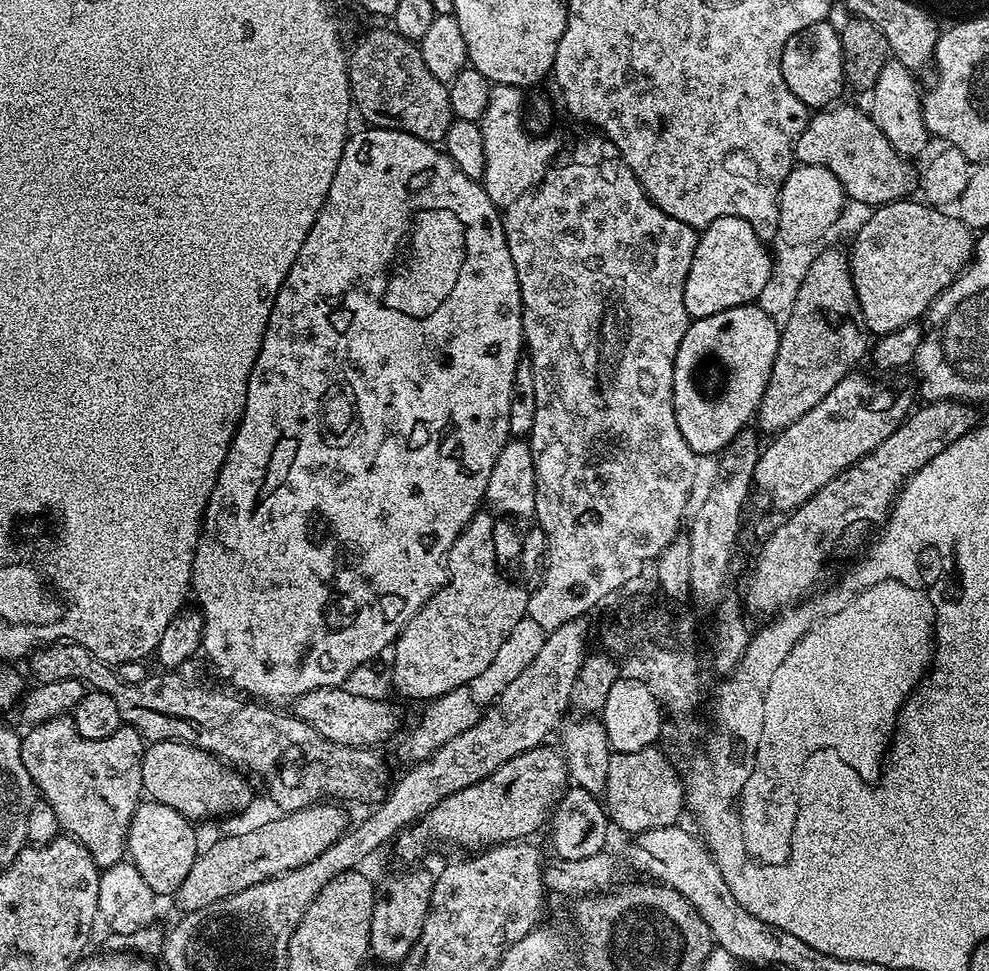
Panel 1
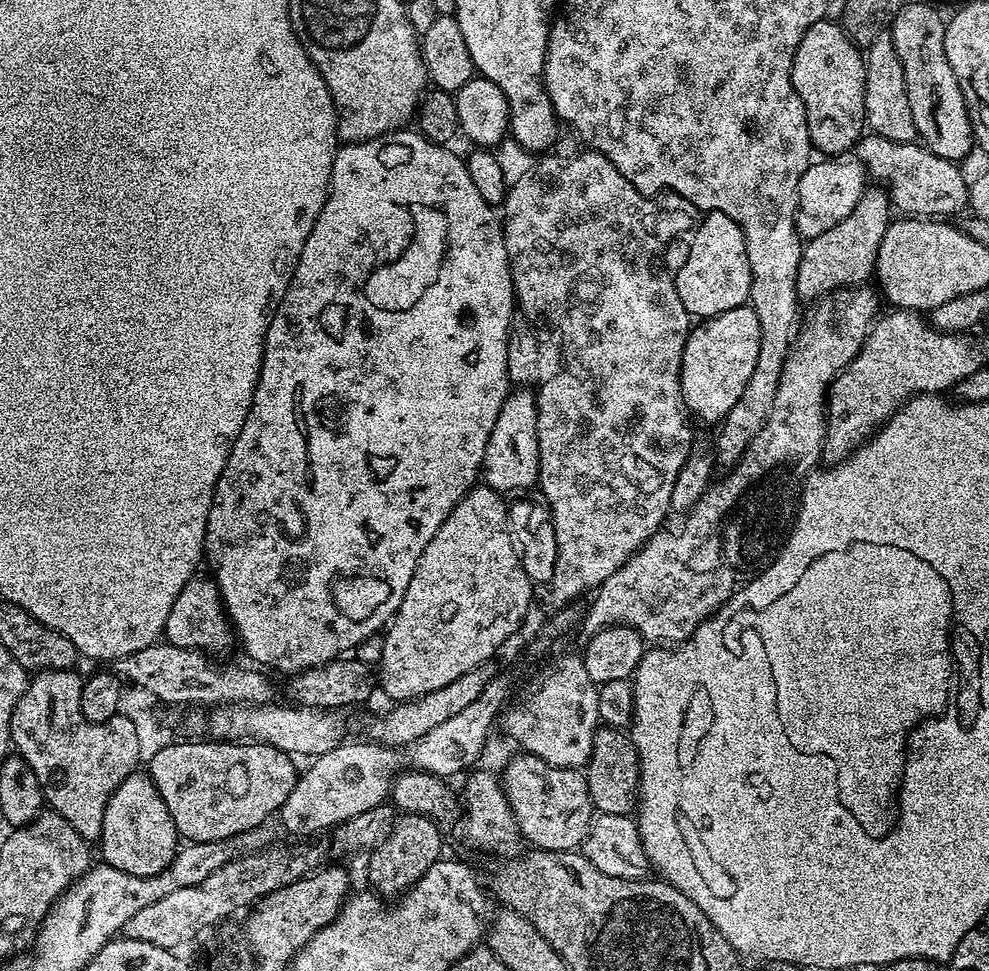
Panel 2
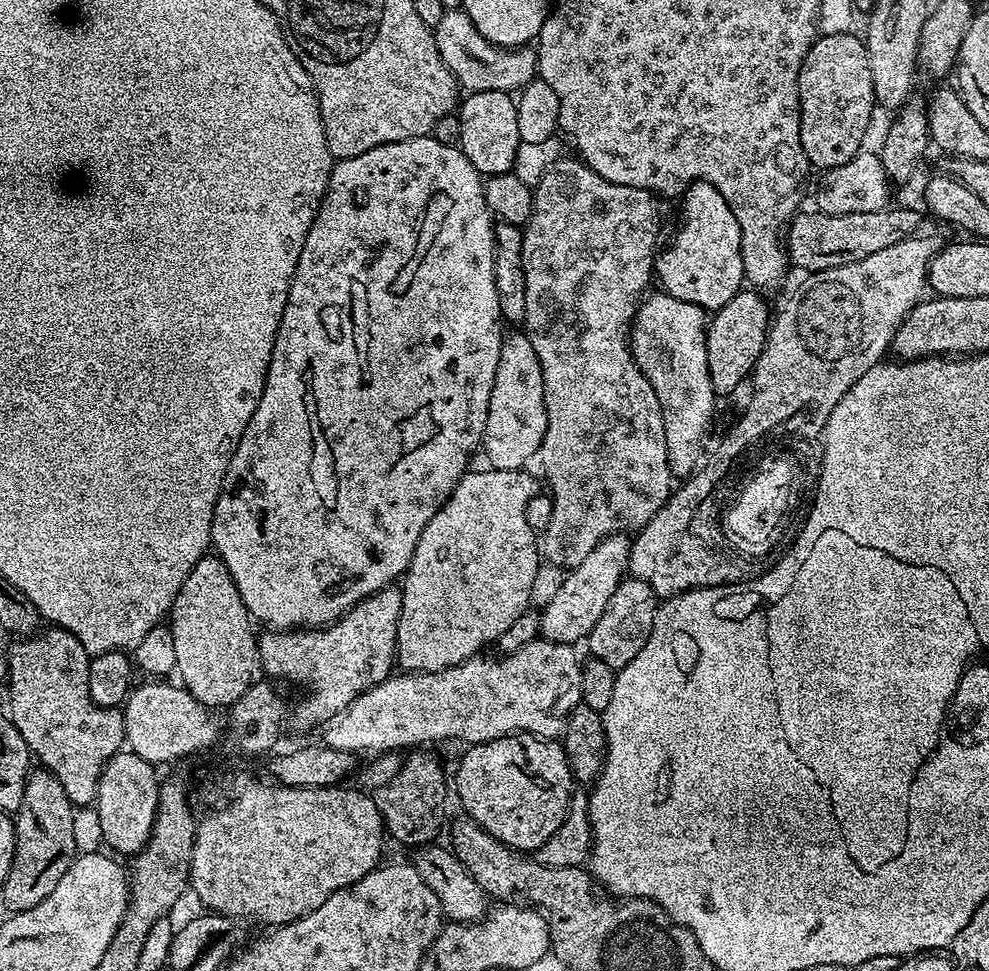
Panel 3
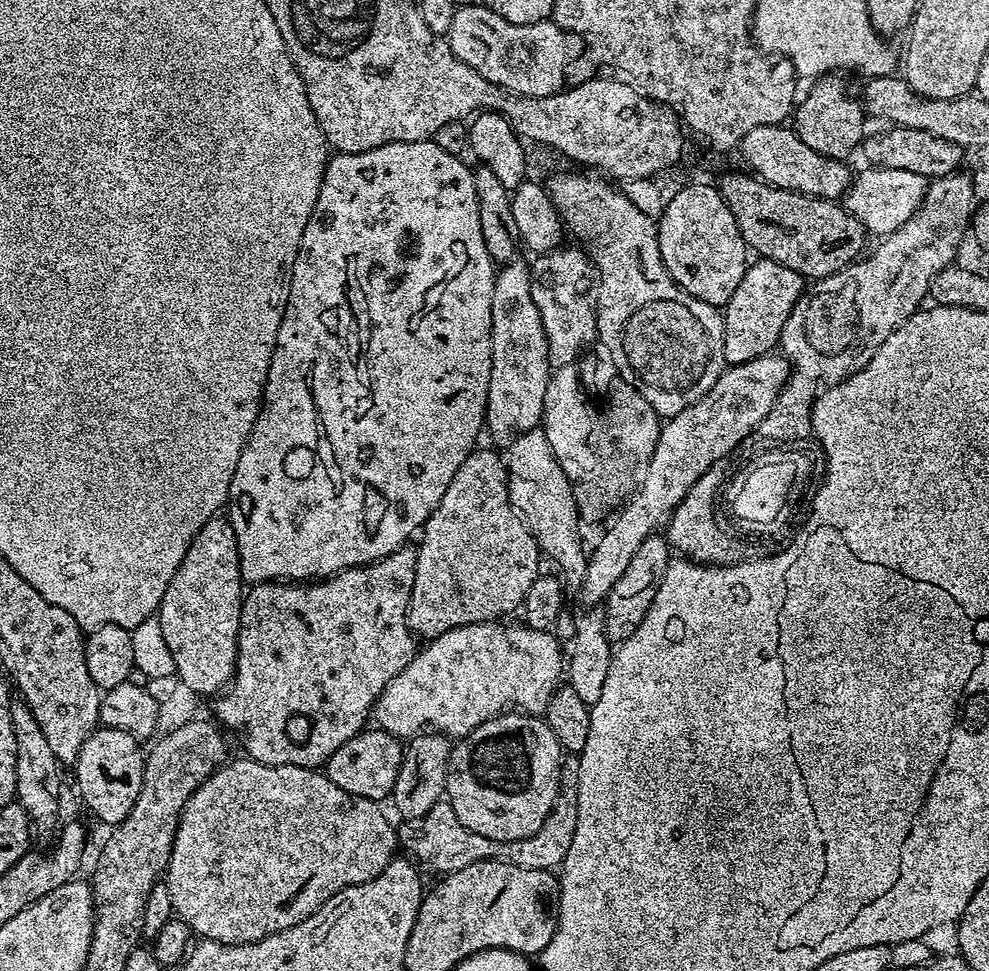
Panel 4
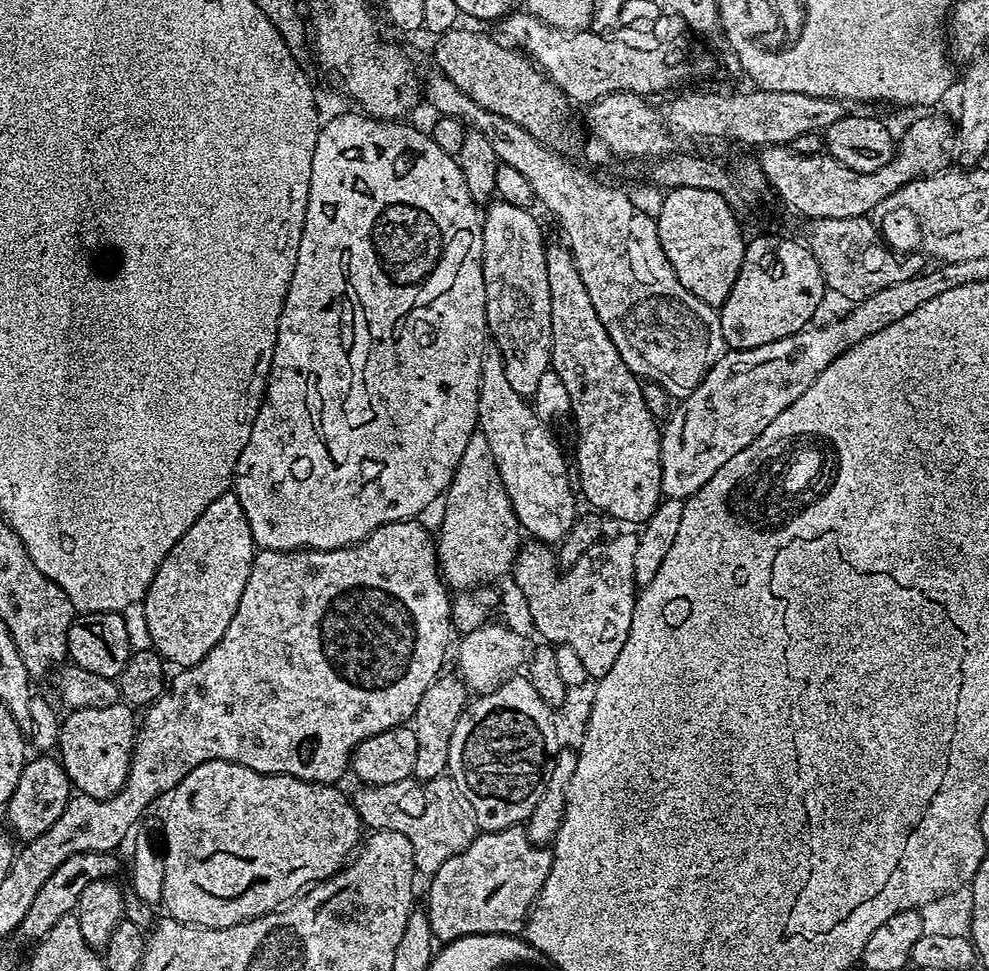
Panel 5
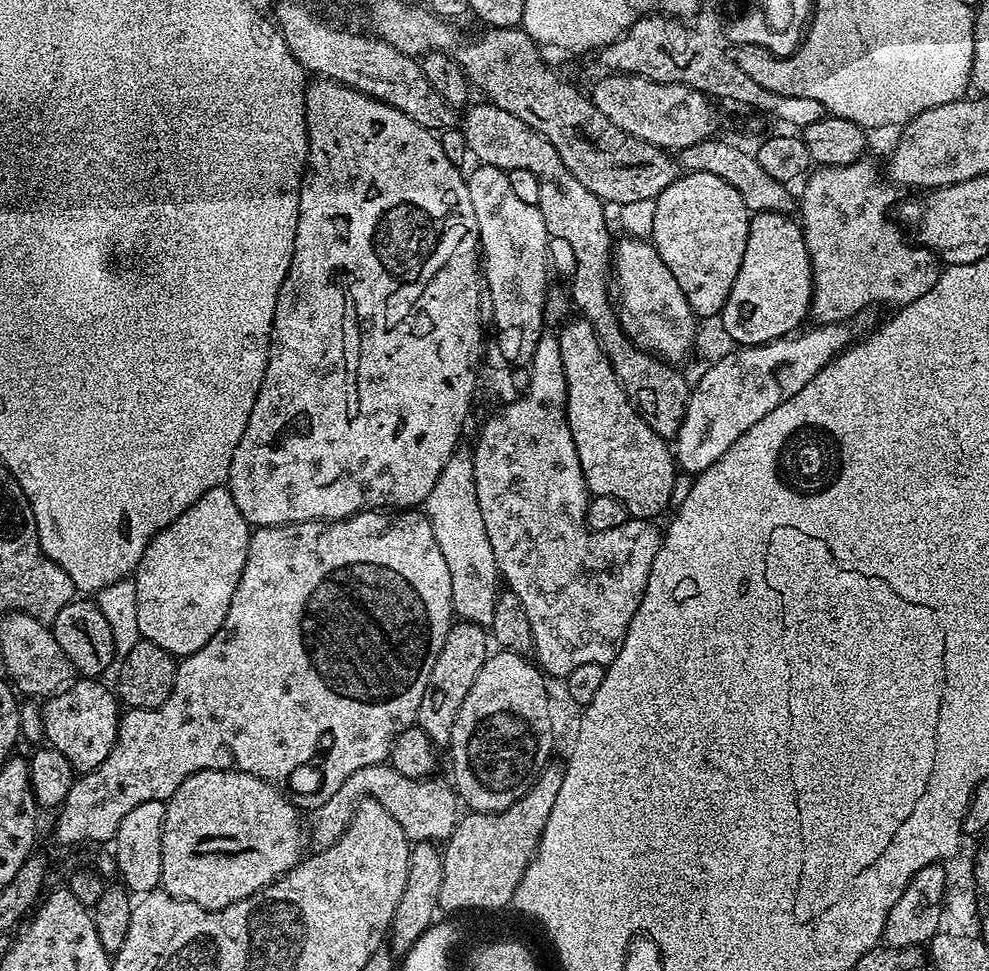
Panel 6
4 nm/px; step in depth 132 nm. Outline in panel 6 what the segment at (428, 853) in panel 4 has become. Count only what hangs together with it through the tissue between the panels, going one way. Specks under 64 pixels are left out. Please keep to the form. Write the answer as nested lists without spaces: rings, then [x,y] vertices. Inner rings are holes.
[[[391,763],[375,764],[374,766],[362,766],[362,770],[354,770],[346,782],[342,782],[342,787],[338,789],[338,794],[330,798],[322,806],[311,809],[306,824],[312,827],[310,832],[310,844],[313,849],[329,848],[334,842],[342,838],[346,826],[352,821],[352,815],[356,812],[356,805],[361,800],[377,800],[402,826],[402,830],[408,835],[412,842],[444,842],[452,835],[458,823],[456,816],[456,804],[458,797],[451,783],[436,780],[437,778],[425,778],[415,780],[406,778],[406,774],[398,774],[398,770],[393,768]]]

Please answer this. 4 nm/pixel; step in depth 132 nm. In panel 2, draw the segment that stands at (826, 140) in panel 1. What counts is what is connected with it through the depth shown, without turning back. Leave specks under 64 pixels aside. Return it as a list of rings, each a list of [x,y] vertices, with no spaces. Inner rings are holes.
[[[868,134],[861,139],[854,149],[855,159],[864,165],[865,172],[877,185],[883,186],[891,197],[891,207],[897,213],[907,214],[912,218],[950,218],[968,204],[969,187],[966,184],[960,167],[955,161],[950,161],[934,154],[924,147],[923,143],[895,144],[875,134]]]

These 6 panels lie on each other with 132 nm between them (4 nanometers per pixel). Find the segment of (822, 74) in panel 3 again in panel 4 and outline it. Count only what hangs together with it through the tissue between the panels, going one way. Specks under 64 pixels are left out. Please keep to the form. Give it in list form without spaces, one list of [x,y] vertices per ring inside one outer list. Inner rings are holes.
[[[829,74],[821,76],[808,93],[794,108],[794,130],[810,150],[818,150],[818,154],[829,156],[835,160],[847,161],[852,151],[861,147],[865,137],[864,122],[866,109],[859,99],[848,93],[848,84],[843,75]]]

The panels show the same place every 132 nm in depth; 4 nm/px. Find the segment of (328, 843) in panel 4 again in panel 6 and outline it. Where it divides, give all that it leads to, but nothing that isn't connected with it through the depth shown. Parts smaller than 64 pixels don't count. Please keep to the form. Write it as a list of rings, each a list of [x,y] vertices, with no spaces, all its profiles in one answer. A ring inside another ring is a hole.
[[[202,770],[201,772],[193,772],[187,776],[178,786],[178,790],[174,790],[172,797],[166,802],[164,810],[164,829],[162,830],[162,874],[160,882],[163,891],[169,892],[174,898],[185,900],[186,902],[194,902],[198,906],[202,906],[211,912],[222,910],[226,906],[230,906],[234,902],[238,902],[242,898],[250,898],[255,892],[260,892],[267,884],[272,884],[279,880],[281,876],[285,876],[295,864],[300,863],[304,844],[306,848],[306,836],[300,833],[300,824],[302,828],[302,816],[291,799],[277,785],[267,784],[262,778],[251,776],[245,772],[223,772],[222,770]]]

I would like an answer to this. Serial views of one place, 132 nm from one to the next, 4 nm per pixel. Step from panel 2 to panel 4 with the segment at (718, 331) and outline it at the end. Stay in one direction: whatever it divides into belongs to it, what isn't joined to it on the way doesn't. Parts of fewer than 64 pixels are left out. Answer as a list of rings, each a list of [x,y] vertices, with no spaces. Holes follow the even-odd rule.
[[[763,258],[753,259],[742,274],[742,282],[738,282],[738,290],[734,290],[722,308],[725,365],[769,355],[779,345],[782,326],[786,326],[786,318],[790,318],[790,310],[794,310],[794,302],[798,302],[805,287],[805,277],[790,270],[790,266]]]

